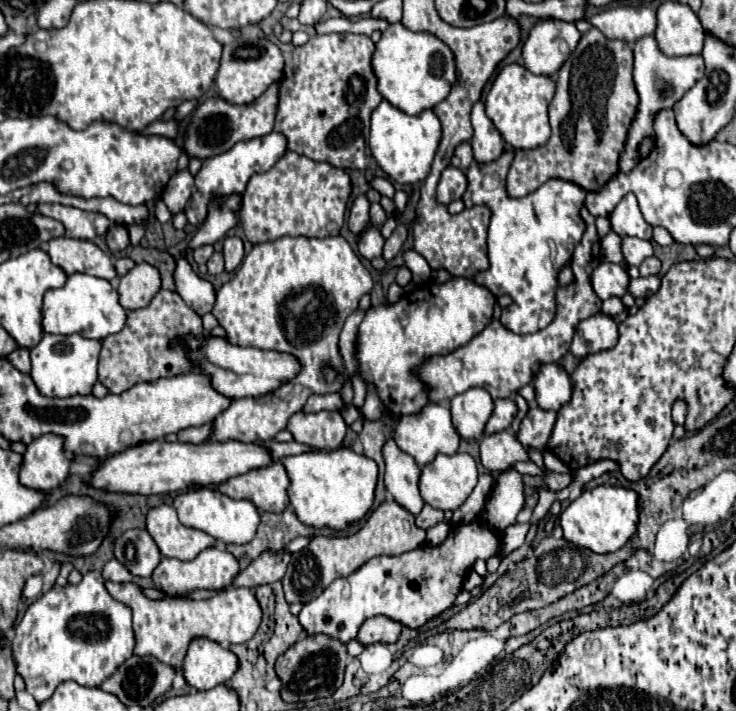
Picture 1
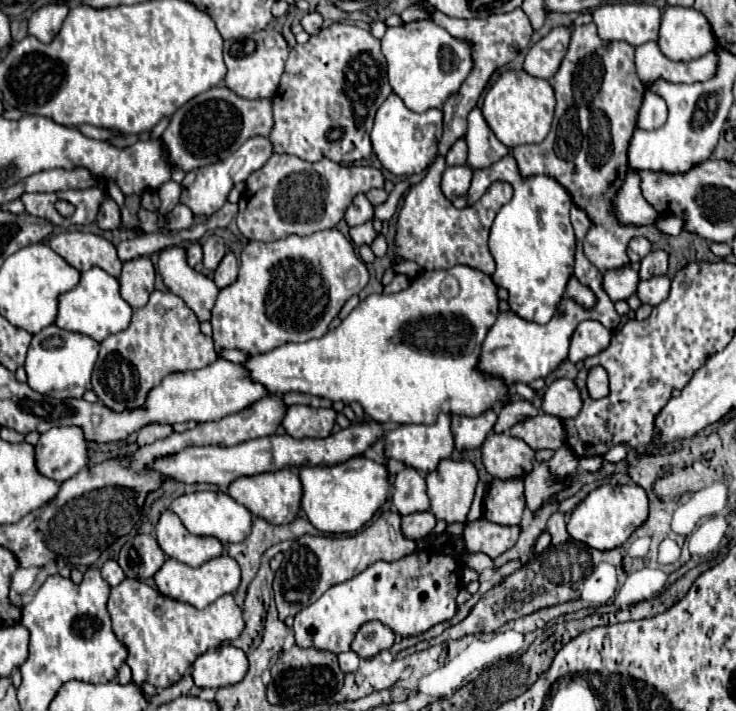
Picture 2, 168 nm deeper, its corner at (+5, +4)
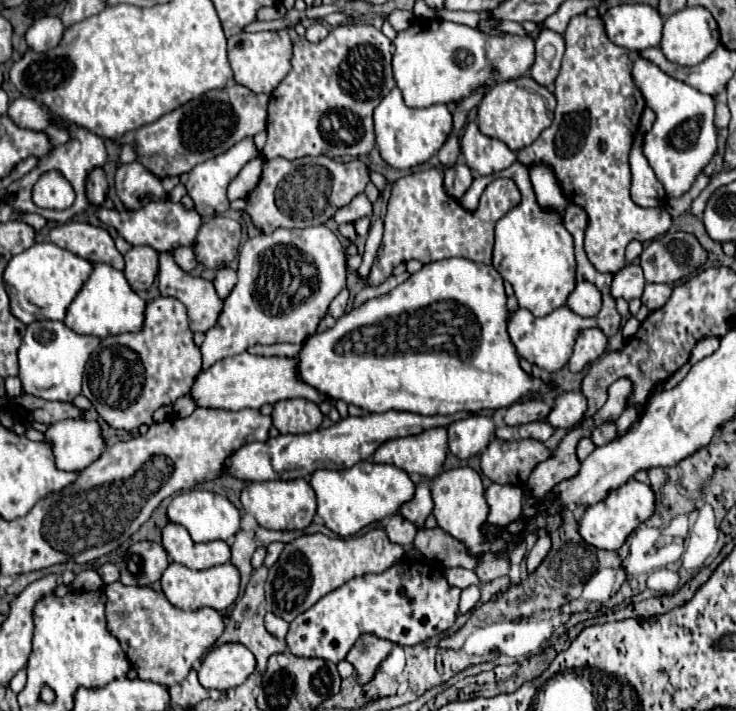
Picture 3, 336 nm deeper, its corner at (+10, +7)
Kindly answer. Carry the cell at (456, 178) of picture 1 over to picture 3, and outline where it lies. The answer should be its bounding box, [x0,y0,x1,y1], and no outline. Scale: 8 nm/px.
[444,163,472,199]

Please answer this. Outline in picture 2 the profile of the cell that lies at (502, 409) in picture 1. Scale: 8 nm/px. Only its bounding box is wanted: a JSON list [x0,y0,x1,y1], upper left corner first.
[495,400,539,432]

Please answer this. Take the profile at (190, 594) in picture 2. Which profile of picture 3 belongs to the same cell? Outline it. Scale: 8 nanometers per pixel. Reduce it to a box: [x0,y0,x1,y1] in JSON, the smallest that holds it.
[162,563,240,611]

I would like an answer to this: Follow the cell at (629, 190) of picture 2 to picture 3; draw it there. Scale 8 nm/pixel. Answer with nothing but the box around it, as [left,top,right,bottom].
[630,131,666,207]

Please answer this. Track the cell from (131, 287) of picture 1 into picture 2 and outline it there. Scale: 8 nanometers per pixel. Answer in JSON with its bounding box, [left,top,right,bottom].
[121,258,155,308]

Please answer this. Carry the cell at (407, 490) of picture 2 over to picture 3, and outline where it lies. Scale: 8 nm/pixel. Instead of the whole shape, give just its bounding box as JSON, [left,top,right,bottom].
[400,481,434,529]

